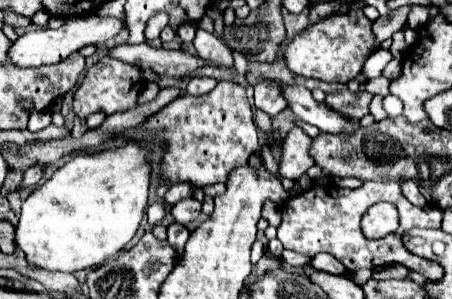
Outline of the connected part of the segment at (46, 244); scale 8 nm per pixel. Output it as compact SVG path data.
M136 141L114 149L102 149L98 153L74 155L66 165L54 171L54 175L44 185L36 187L24 201L20 223L16 229L16 247L24 251L28 263L48 271L76 273L80 269L102 265L136 235L148 203L150 171L150 153L144 145Z

